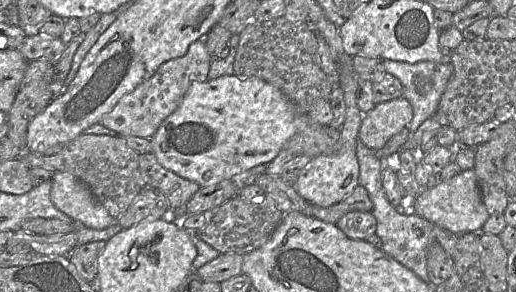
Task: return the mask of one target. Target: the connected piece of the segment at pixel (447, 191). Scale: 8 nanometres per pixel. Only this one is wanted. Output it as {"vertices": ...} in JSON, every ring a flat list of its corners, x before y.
{"vertices":[[473,169,461,171,446,181,439,180,434,187,417,195,415,198,405,198,403,196,403,199,404,202,406,202,406,199,413,199,414,214,455,234,480,232,490,217,483,203,476,174]]}

